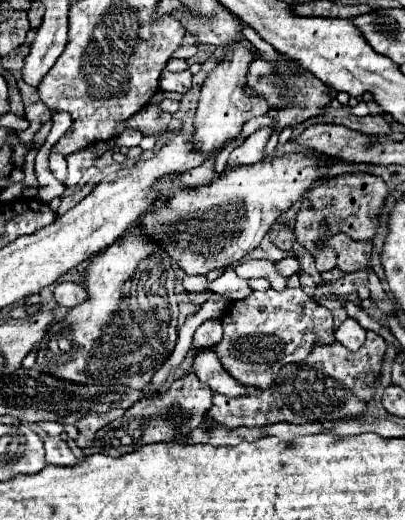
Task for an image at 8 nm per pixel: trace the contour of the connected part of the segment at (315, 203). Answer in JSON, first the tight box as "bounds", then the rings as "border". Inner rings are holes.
{"bounds":[295,173,387,271],"border":[[[343,173],[337,177],[327,177],[319,187],[315,187],[309,197],[303,201],[301,211],[295,221],[295,235],[305,249],[313,253],[319,261],[319,271],[333,269],[337,263],[337,255],[331,249],[317,249],[315,241],[325,233],[347,233],[355,241],[371,239],[377,227],[377,215],[381,211],[381,203],[387,195],[387,185],[381,177],[369,173]],[[331,259],[331,265],[329,265]]]}

